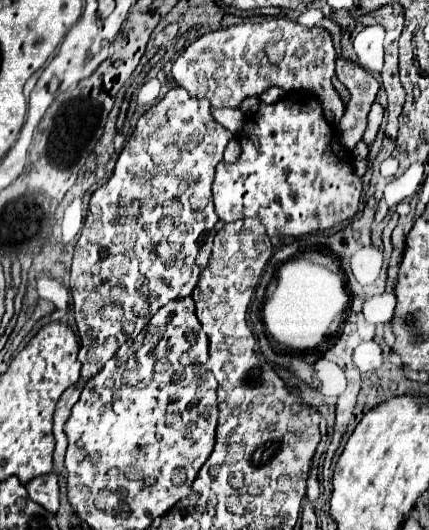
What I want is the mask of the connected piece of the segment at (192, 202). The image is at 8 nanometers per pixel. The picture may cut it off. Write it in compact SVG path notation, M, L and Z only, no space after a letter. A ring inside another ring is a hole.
M173 88L173 90L169 90L161 102L157 102L155 106L151 106L149 112L145 112L145 114L139 118L139 122L137 122L137 126L135 126L135 130L133 130L129 142L125 144L125 148L121 150L121 154L119 154L119 158L117 158L113 176L111 176L103 186L99 186L99 188L93 192L91 200L89 200L89 208L87 208L87 216L85 216L85 228L83 228L83 232L81 232L81 236L79 236L79 240L77 240L77 244L75 244L75 254L73 254L73 264L71 264L73 312L75 312L77 334L79 334L79 338L81 338L81 350L79 350L77 358L79 358L79 362L83 364L83 368L81 368L81 380L79 380L75 386L67 388L67 390L61 394L61 398L59 398L59 402L57 402L57 408L55 408L55 418L53 418L53 434L55 434L53 472L55 472L57 476L65 476L65 472L67 472L65 466L63 466L65 448L67 448L67 436L65 436L65 432L63 432L63 426L65 426L65 422L67 422L67 418L71 416L71 408L73 408L73 404L79 400L79 394L81 394L83 386L87 384L87 380L89 380L93 374L97 374L97 370L101 370L101 368L105 366L105 362L107 362L109 358L113 358L115 352L117 352L127 340L135 338L135 336L145 328L145 324L149 322L149 318L151 318L159 308L163 308L167 302L171 302L171 300L175 300L175 298L187 298L187 296L191 296L193 290L195 290L195 286L197 286L197 282L199 282L199 274L203 272L203 266L207 266L207 260L209 260L209 256L211 256L213 236L215 236L215 228L213 228L213 226L215 226L215 222L219 220L217 214L215 214L215 210L213 210L211 184L213 184L213 178L215 178L215 166L223 160L223 150L225 150L225 146L229 144L229 140L233 138L233 134L231 134L227 128L223 128L221 124L215 122L215 118L213 118L211 112L209 112L209 106L211 106L211 104L209 104L207 100L199 100L199 98L191 96L191 94L189 94L187 90L183 90L183 88Z

